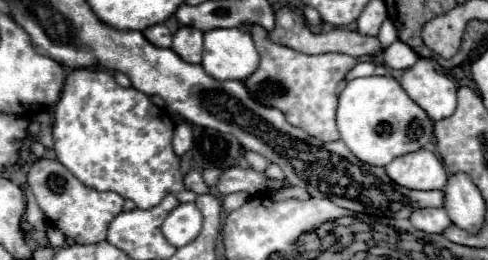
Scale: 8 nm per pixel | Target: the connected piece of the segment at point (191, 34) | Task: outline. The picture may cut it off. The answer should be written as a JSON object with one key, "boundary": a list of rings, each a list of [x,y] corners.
{"boundary":[[[180,27],[174,33],[172,49],[188,63],[200,63],[202,61],[202,31],[196,27]]]}

